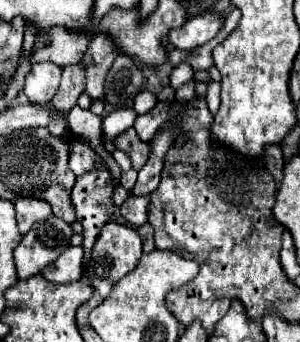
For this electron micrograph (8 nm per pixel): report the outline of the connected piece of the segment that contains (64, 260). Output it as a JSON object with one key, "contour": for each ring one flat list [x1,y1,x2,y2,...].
{"contour":[[67,247,57,261,43,269,43,277,51,283,73,283,81,279,83,265,83,249,81,247]]}

